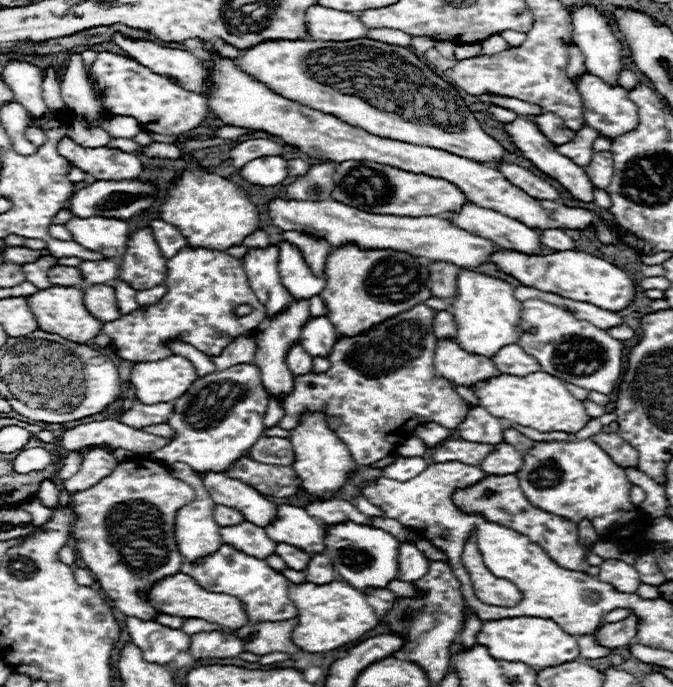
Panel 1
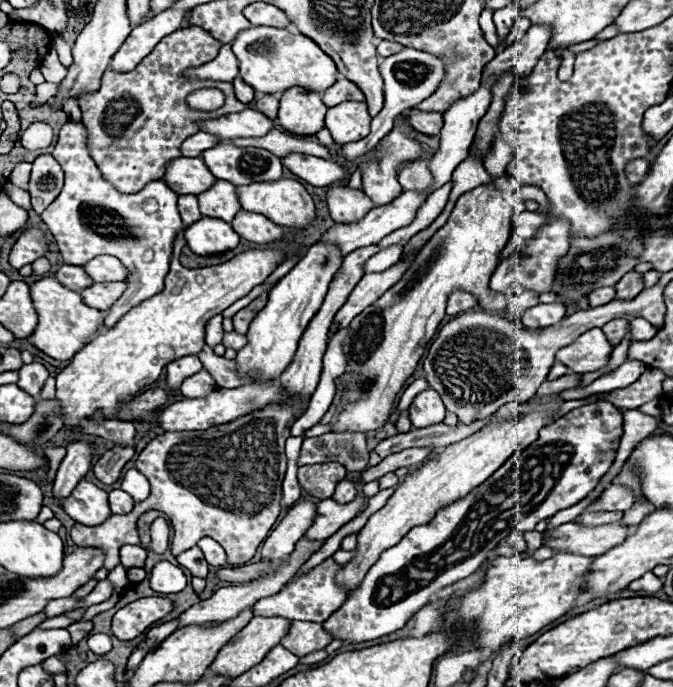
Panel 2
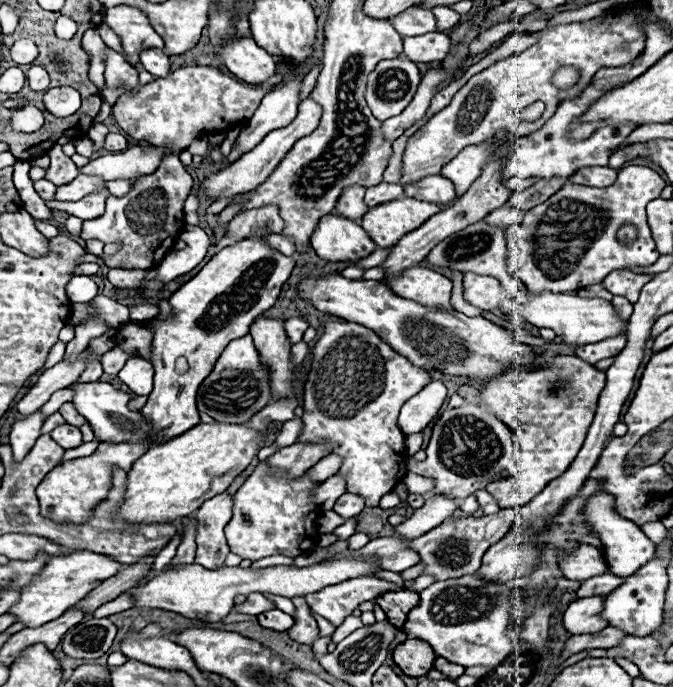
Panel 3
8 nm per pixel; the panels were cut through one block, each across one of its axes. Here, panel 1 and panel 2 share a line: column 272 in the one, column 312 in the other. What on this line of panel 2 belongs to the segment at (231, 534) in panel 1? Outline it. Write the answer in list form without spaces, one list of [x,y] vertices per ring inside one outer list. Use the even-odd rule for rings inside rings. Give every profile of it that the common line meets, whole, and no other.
[[[302,538],[298,544],[296,544],[296,550],[292,552],[292,556],[288,556],[284,562],[282,562],[282,568],[272,574],[272,576],[262,576],[250,584],[238,584],[238,586],[228,586],[228,588],[220,588],[216,590],[208,600],[202,600],[198,604],[194,604],[192,608],[188,608],[186,612],[180,614],[178,618],[178,624],[180,628],[184,628],[186,625],[196,624],[196,625],[208,625],[214,624],[214,622],[223,622],[233,617],[236,617],[242,610],[246,608],[251,608],[253,605],[264,598],[264,596],[272,596],[276,592],[280,592],[280,588],[286,586],[286,582],[296,574],[296,570],[322,546],[322,540],[306,540]]]

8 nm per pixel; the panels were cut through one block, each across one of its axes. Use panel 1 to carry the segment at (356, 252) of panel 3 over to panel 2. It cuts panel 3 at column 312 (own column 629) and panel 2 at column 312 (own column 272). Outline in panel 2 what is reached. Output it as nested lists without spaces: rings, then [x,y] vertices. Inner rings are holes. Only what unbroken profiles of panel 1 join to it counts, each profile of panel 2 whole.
[[[290,88],[280,98],[278,122],[288,132],[312,136],[324,128],[326,106],[318,92],[308,92],[304,88]]]

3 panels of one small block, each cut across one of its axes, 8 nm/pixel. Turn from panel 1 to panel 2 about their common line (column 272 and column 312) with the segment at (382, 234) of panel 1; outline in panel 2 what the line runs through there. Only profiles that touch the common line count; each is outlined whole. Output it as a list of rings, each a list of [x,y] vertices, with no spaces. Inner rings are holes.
[[[280,178],[276,182],[262,182],[262,184],[254,182],[254,184],[236,188],[236,192],[240,196],[240,204],[244,210],[260,212],[284,228],[304,228],[304,226],[310,226],[316,218],[316,206],[312,202],[312,196],[296,180]]]

